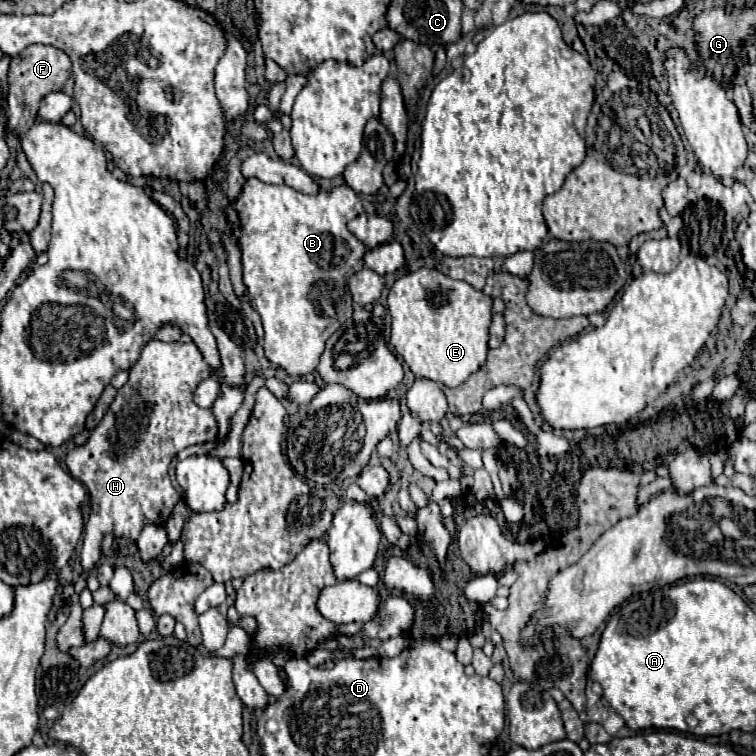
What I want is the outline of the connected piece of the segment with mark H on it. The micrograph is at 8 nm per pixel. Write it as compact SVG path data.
M151 340L143 350L135 366L129 368L129 380L127 384L117 390L115 400L107 408L103 420L91 430L89 440L83 446L73 448L65 464L75 480L79 480L91 498L91 512L85 524L85 536L83 536L83 548L81 548L81 564L85 572L91 572L95 564L101 558L101 538L105 532L111 532L113 536L133 540L139 536L141 528L145 524L163 526L173 512L175 504L181 500L179 492L173 488L169 478L169 464L171 458L177 456L183 448L215 440L217 428L215 418L209 410L199 408L193 402L193 392L199 386L199 382L207 380L211 376L211 366L205 362L197 346L181 344L181 342L159 342Z

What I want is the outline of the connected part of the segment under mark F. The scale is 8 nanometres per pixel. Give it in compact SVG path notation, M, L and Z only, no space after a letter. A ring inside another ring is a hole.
M33 44L27 46L13 62L9 68L9 118L7 124L13 132L25 132L39 110L39 100L53 92L53 90L61 90L61 86L67 82L71 74L71 62L67 58L65 52L53 48L53 46L41 46L41 44Z

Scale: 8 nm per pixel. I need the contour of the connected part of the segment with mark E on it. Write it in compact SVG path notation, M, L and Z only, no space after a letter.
M421 268L401 276L393 284L387 308L391 314L389 344L417 378L459 386L485 364L491 298L467 282L453 280L433 268Z

